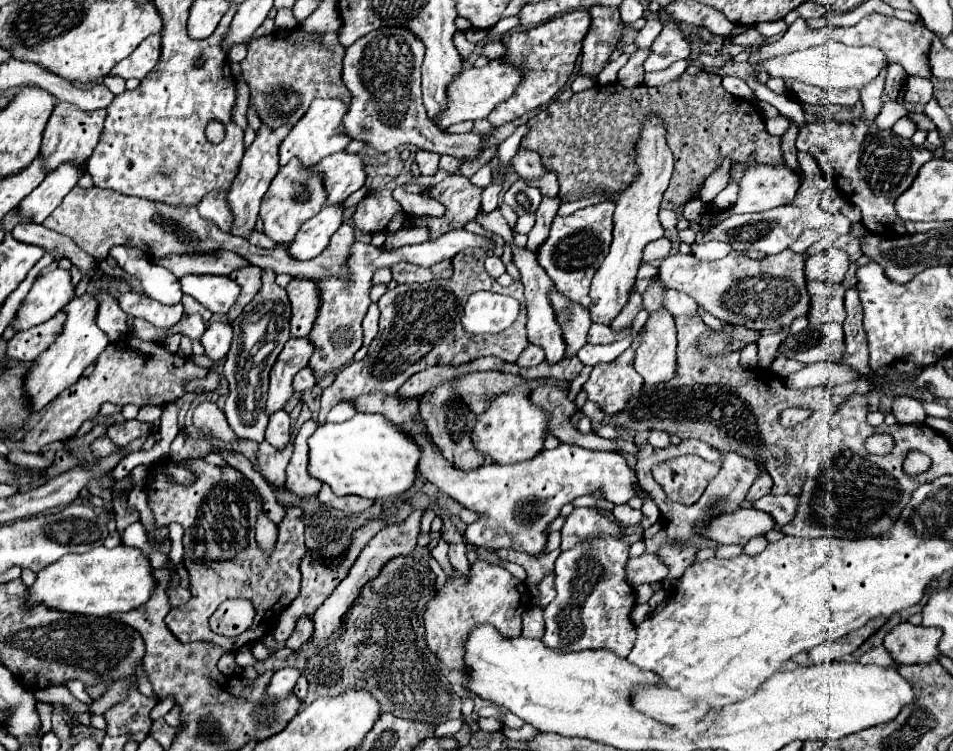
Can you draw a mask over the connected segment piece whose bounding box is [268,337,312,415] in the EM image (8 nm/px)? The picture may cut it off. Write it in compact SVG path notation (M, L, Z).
M308 337L304 339L288 339L284 349L280 351L272 373L270 373L270 387L268 387L268 415L280 411L284 403L294 393L292 379L294 375L308 367L308 357L312 355L312 343Z

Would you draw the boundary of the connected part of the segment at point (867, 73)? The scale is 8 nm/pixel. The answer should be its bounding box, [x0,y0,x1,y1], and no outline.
[754,39,886,89]

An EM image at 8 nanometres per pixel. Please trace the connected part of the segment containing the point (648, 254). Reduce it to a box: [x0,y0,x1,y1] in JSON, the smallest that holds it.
[642,237,672,263]

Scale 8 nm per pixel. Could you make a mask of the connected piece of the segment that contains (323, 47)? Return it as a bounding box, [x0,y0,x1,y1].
[240,29,350,129]

